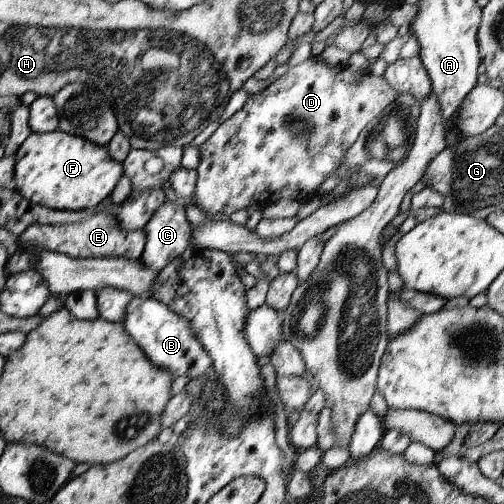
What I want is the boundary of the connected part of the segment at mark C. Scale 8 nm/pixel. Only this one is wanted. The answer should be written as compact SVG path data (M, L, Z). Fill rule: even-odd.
M166 202L154 212L146 224L147 244L142 256L142 264L160 272L176 256L180 256L192 246L191 222L186 218L184 205L179 202Z

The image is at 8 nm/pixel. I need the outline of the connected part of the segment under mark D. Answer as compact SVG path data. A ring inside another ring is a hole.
M310 57L298 64L298 66L290 66L288 71L280 76L274 83L266 87L259 93L249 96L241 110L238 110L231 118L222 122L217 130L199 146L200 164L197 167L199 182L195 188L196 204L206 214L225 214L229 217L231 214L239 210L247 209L248 206L254 204L263 205L266 207L269 204L274 204L277 200L296 200L299 203L308 202L316 195L316 190L320 188L320 184L326 178L336 175L336 170L340 168L342 156L344 152L356 142L358 135L370 120L376 120L392 102L396 101L399 93L388 84L384 76L376 76L375 73L368 71L357 71L353 66L338 65L328 66L320 57Z

